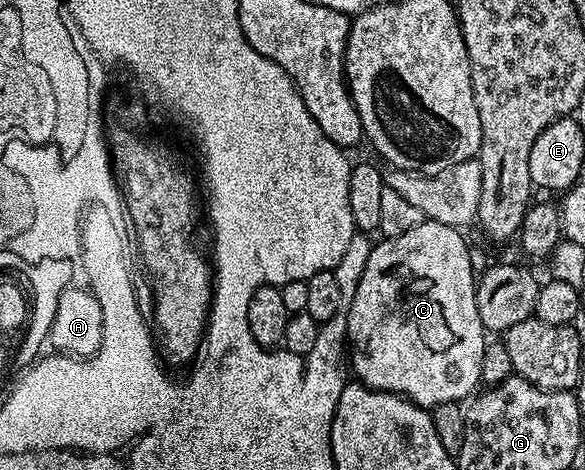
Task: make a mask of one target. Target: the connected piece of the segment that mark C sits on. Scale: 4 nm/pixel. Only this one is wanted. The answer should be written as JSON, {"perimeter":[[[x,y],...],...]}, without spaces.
{"perimeter":[[[426,221],[415,225],[415,229],[407,229],[407,233],[399,233],[399,237],[382,238],[381,243],[379,241],[373,243],[371,257],[367,257],[367,265],[363,269],[363,277],[359,277],[359,289],[355,289],[355,297],[351,297],[343,315],[345,331],[349,334],[347,359],[351,364],[351,371],[353,367],[354,373],[357,374],[354,375],[356,382],[364,383],[365,386],[376,391],[389,391],[392,395],[403,395],[412,403],[418,403],[426,409],[432,409],[444,403],[461,403],[468,400],[478,390],[482,382],[480,365],[487,346],[487,332],[485,326],[479,321],[477,279],[469,272],[469,247],[461,235],[464,234],[456,227],[445,227],[441,223]]]}

